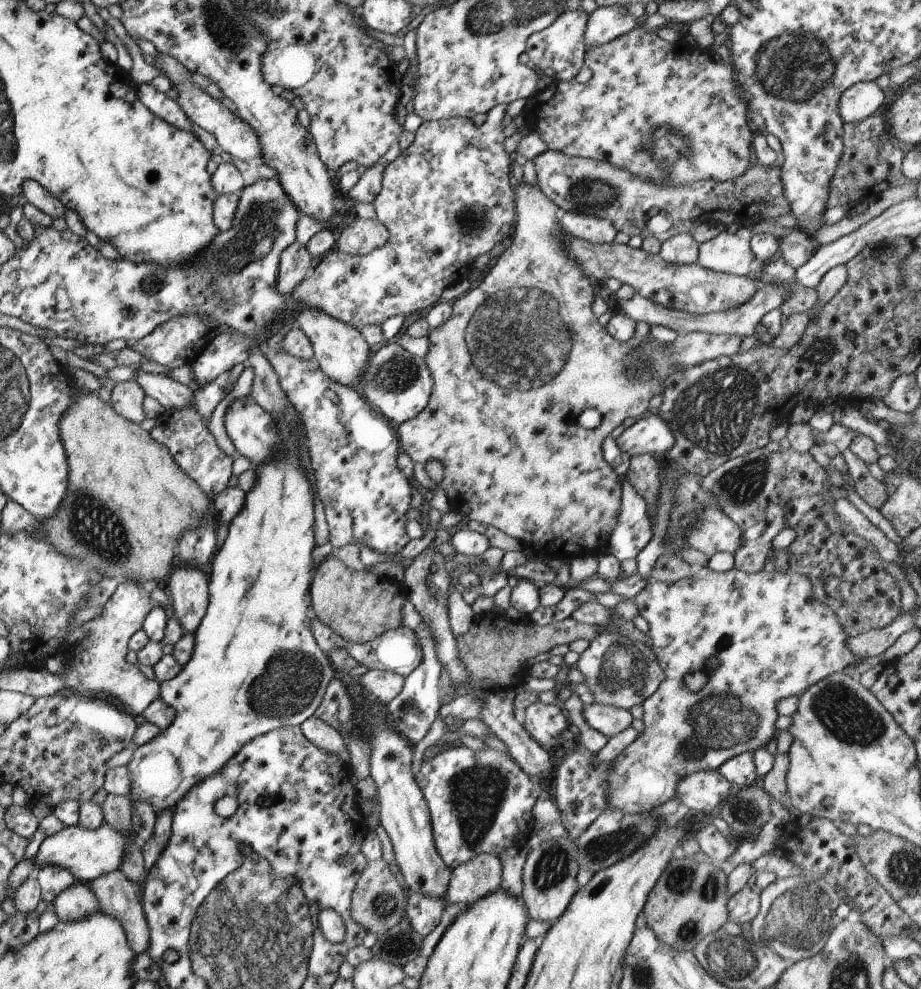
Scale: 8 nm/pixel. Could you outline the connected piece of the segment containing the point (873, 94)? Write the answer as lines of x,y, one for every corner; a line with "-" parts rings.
861,81
841,93
837,112
844,123
857,122
871,116
883,100
883,91
874,81

